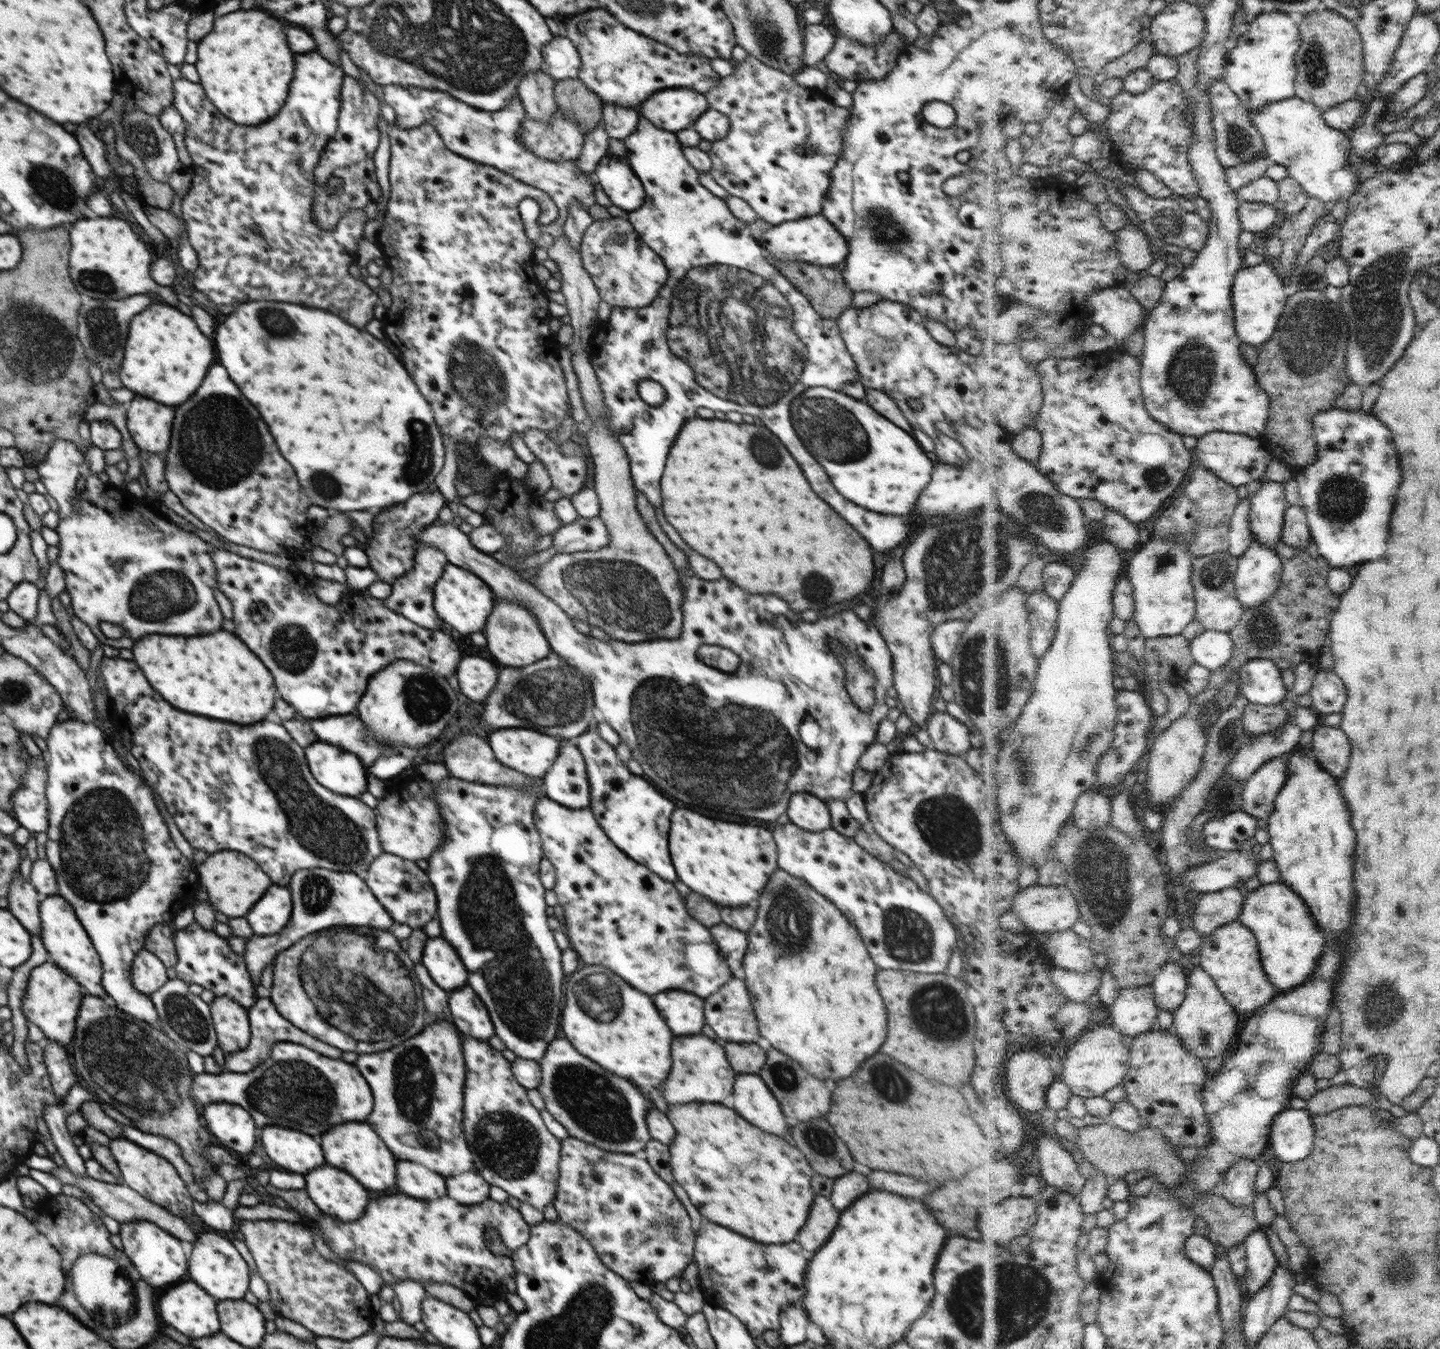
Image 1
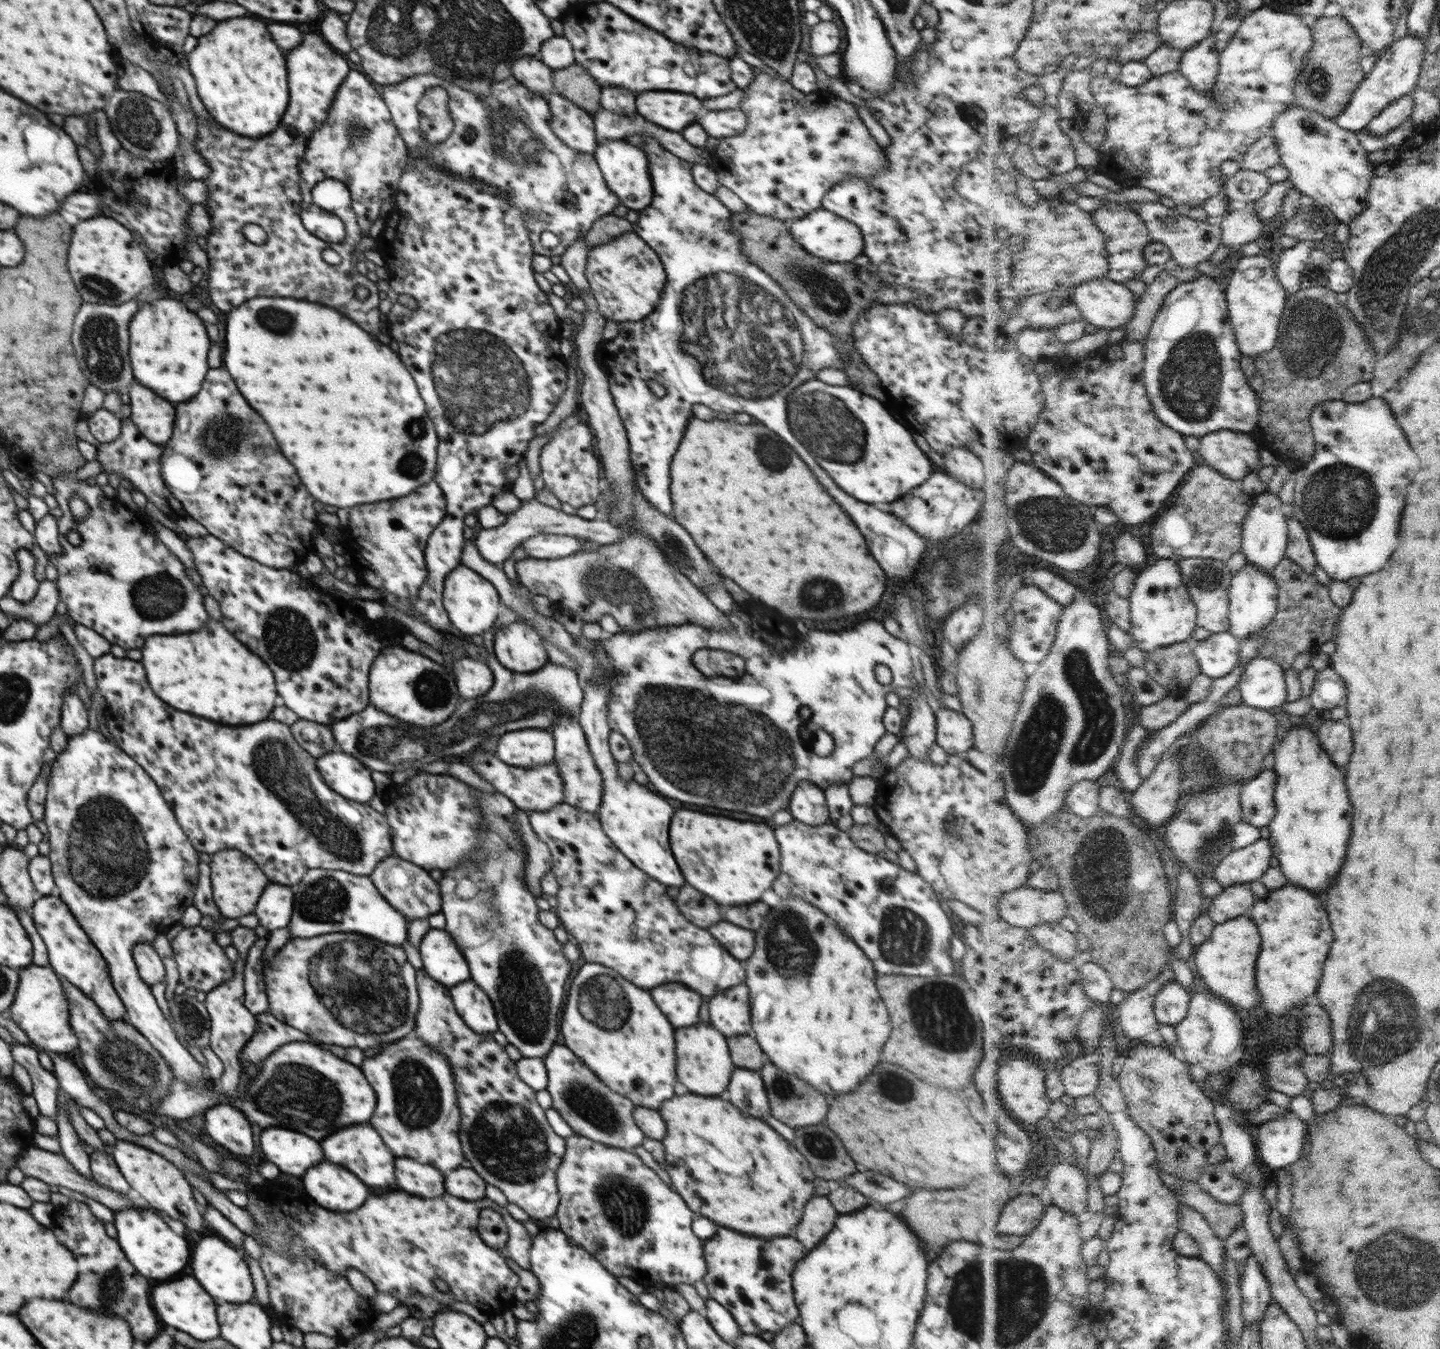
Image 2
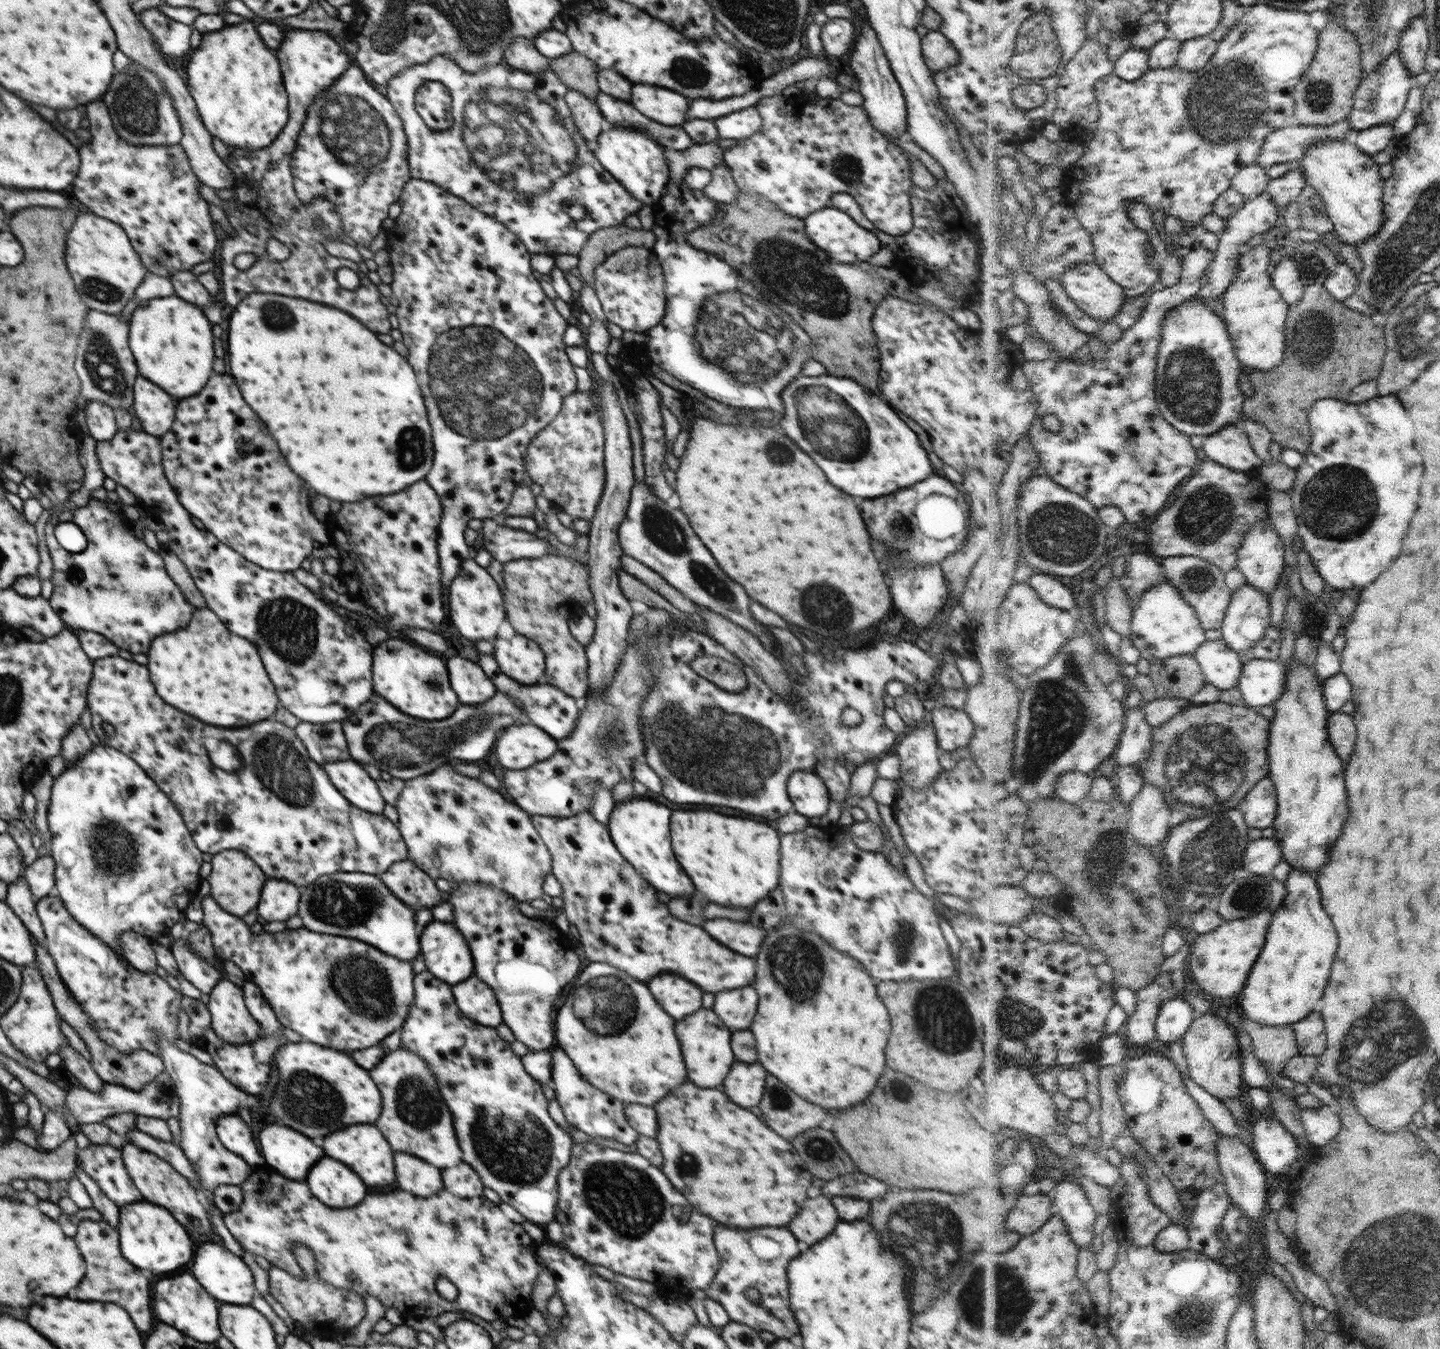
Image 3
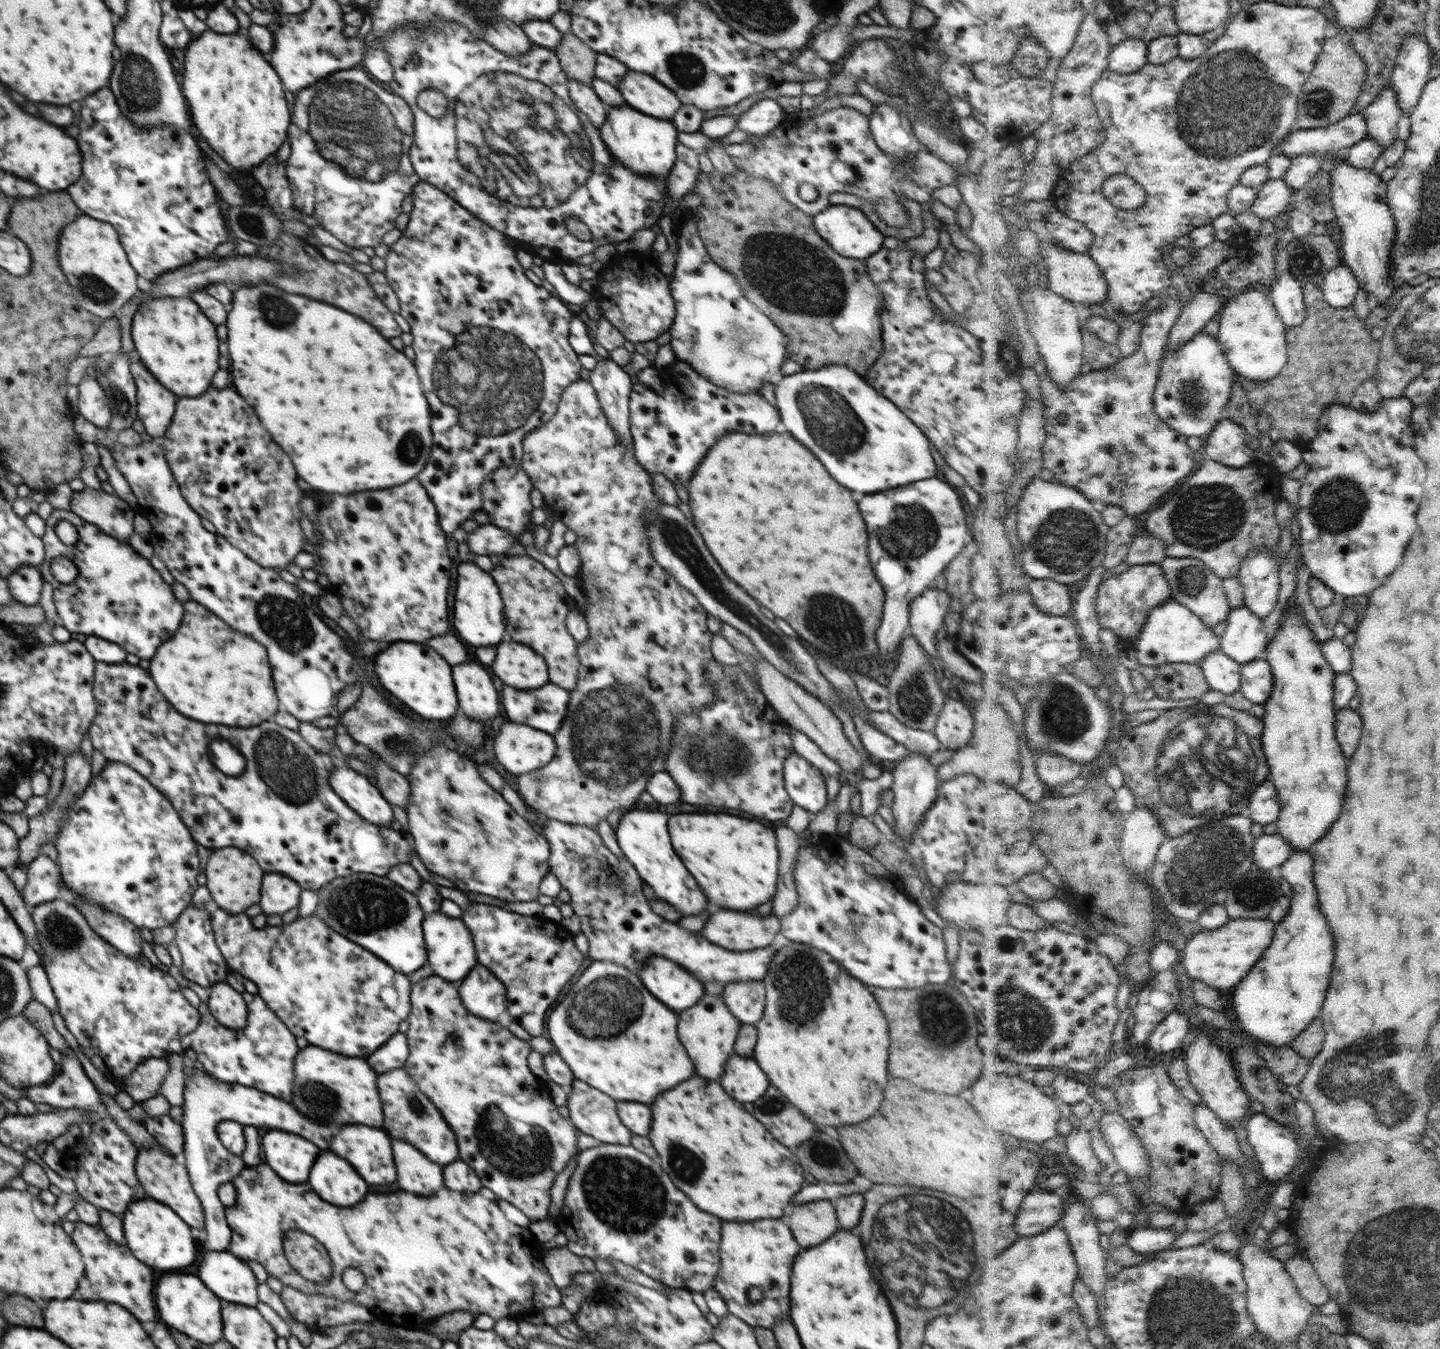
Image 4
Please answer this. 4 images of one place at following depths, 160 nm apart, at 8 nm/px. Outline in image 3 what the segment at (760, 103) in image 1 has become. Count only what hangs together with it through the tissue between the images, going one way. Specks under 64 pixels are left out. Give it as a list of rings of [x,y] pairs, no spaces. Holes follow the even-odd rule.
[[[780,94],[774,96],[764,96],[756,104],[760,116],[763,120],[763,127],[748,138],[738,140],[734,147],[726,149],[724,153],[724,164],[731,170],[733,179],[737,184],[740,192],[756,193],[768,200],[771,200],[777,207],[780,207],[784,212],[790,216],[806,218],[809,214],[817,210],[822,210],[826,206],[830,206],[833,194],[838,192],[845,192],[852,195],[856,202],[860,205],[861,210],[864,210],[864,216],[868,220],[872,220],[872,224],[876,224],[876,228],[880,228],[882,232],[891,234],[892,236],[900,236],[910,232],[913,227],[913,212],[911,211],[911,190],[913,189],[912,171],[910,171],[910,159],[908,153],[892,141],[887,139],[882,133],[878,132],[870,122],[867,112],[863,105],[851,106],[845,104],[840,99],[821,98],[815,103],[814,107],[801,107],[794,102],[793,98],[788,98]]]

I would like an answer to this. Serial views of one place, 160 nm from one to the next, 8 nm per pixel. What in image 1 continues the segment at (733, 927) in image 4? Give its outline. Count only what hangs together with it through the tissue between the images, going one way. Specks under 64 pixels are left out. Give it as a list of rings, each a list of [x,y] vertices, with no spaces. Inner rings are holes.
[[[720,922],[709,927],[721,955],[726,959],[734,977],[745,980],[743,958],[748,948],[748,937],[745,932],[730,928]]]

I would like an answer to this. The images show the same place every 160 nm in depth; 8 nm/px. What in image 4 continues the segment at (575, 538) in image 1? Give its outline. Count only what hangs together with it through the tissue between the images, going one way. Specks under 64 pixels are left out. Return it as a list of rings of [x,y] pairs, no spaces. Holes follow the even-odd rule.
[[[488,523],[469,532],[466,543],[470,554],[489,557],[490,554],[501,556],[514,544],[518,543],[518,540],[515,540],[507,530]]]

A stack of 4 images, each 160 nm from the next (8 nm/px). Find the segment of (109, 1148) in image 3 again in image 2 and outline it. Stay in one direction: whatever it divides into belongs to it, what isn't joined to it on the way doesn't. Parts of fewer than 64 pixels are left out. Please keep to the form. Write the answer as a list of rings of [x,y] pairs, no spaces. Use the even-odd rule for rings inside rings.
[[[95,1150],[89,1154],[89,1157],[93,1180],[116,1192],[127,1194],[131,1186],[120,1172],[119,1166],[116,1164],[116,1161],[109,1151],[104,1152]]]

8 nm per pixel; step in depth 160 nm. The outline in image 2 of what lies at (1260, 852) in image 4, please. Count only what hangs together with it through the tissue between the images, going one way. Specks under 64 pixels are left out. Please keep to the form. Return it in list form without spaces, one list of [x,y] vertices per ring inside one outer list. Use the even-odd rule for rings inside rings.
[[[1261,838],[1256,844],[1228,855],[1217,868],[1218,880],[1225,887],[1238,883],[1249,884],[1255,880],[1262,881],[1274,856],[1271,840]]]

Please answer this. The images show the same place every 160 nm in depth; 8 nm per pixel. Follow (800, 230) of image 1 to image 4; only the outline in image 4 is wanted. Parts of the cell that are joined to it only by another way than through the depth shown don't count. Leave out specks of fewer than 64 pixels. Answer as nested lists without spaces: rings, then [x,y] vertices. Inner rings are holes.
[[[830,205],[822,212],[813,216],[813,221],[818,234],[828,242],[840,255],[846,258],[868,258],[875,252],[883,250],[882,242],[885,238],[876,230],[872,221],[857,208],[846,205]]]

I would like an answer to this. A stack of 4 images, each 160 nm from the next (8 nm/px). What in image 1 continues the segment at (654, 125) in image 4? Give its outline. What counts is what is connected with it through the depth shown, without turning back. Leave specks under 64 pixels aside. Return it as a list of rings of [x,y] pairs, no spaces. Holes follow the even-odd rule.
[[[604,155],[595,168],[597,182],[614,206],[625,212],[644,205],[645,190],[641,180],[626,161],[617,156]]]

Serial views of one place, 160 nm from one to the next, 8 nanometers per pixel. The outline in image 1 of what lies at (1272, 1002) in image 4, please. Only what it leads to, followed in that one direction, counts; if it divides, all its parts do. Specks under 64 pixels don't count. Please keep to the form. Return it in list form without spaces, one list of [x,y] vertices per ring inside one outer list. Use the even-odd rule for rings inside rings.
[[[1284,880],[1262,884],[1248,893],[1246,900],[1241,920],[1259,938],[1266,972],[1278,992],[1290,992],[1306,984],[1315,975],[1328,948],[1328,934],[1318,924],[1312,908]]]

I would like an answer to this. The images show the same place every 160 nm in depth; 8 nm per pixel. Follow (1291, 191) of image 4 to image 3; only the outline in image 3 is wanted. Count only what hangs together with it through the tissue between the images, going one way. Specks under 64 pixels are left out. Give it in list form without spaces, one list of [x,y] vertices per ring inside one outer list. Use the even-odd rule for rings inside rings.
[[[1268,190],[1254,200],[1248,200],[1246,206],[1229,219],[1229,228],[1225,230],[1224,234],[1220,235],[1221,245],[1211,267],[1209,283],[1205,285],[1200,292],[1200,297],[1202,297],[1206,303],[1211,304],[1214,299],[1220,299],[1220,297],[1224,297],[1226,293],[1228,293],[1228,289],[1232,287],[1240,268],[1241,248],[1245,244],[1248,244],[1254,236],[1266,234],[1270,228],[1275,228],[1278,224],[1278,218],[1282,218],[1282,213],[1282,208],[1278,206],[1272,193]]]

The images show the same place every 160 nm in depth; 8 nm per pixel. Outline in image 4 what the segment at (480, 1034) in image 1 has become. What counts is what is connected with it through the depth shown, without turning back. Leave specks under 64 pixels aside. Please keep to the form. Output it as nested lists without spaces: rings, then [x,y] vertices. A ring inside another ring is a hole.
[[[478,963],[469,973],[465,976],[459,983],[459,993],[462,997],[462,1002],[464,1006],[471,1012],[474,1016],[479,1016],[480,1018],[491,1020],[497,1022],[498,1016],[504,1014],[507,1010],[507,988],[486,968]]]

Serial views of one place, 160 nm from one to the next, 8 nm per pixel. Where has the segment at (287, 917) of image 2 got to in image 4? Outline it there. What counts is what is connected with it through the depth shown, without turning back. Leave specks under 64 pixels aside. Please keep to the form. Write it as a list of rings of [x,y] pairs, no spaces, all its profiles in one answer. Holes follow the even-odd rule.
[[[265,873],[261,890],[259,905],[262,913],[282,915],[299,906],[303,888],[285,874]]]

